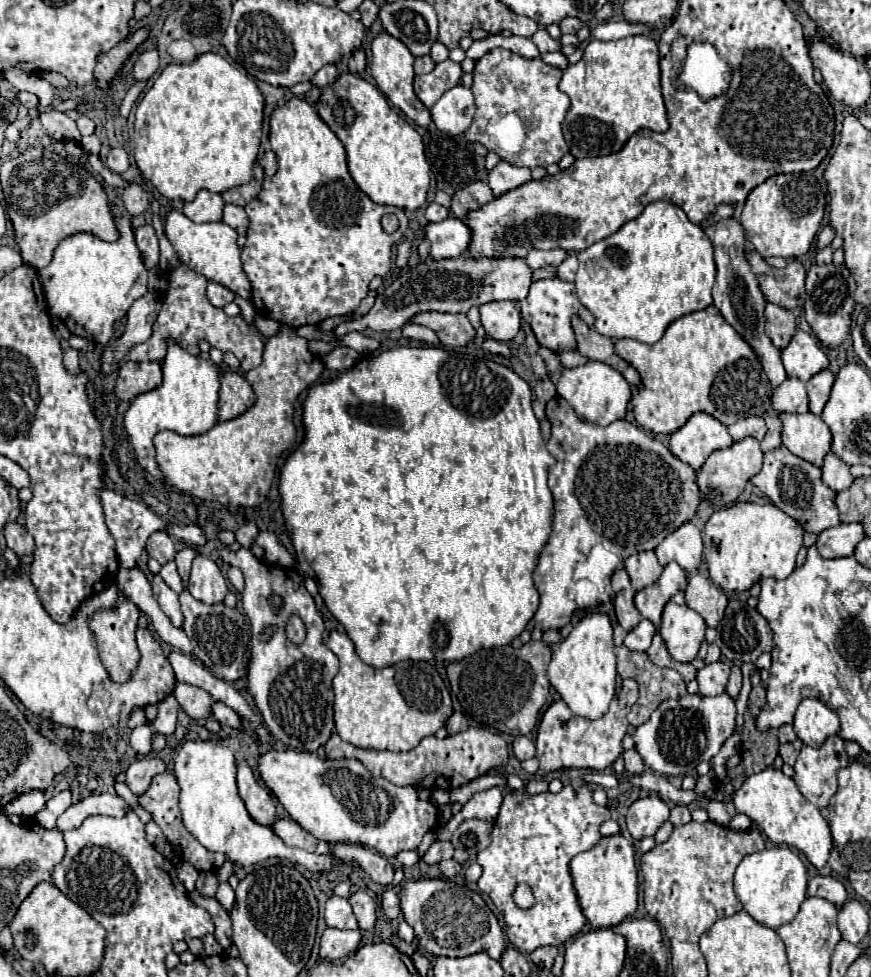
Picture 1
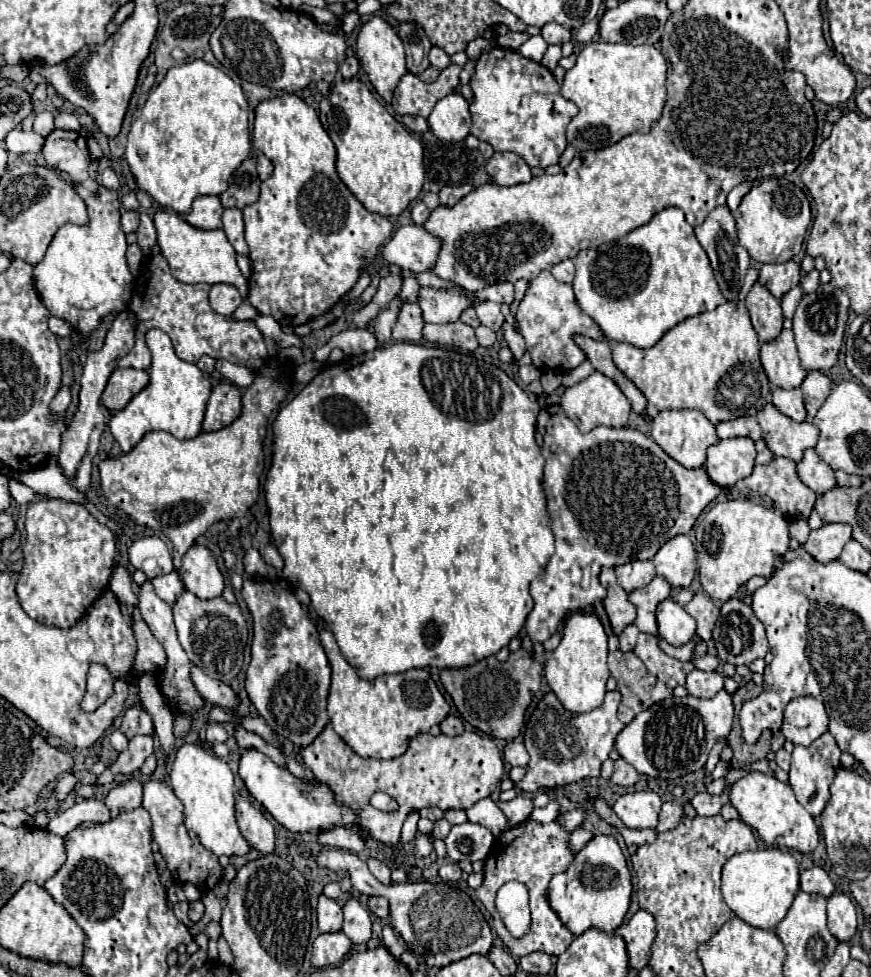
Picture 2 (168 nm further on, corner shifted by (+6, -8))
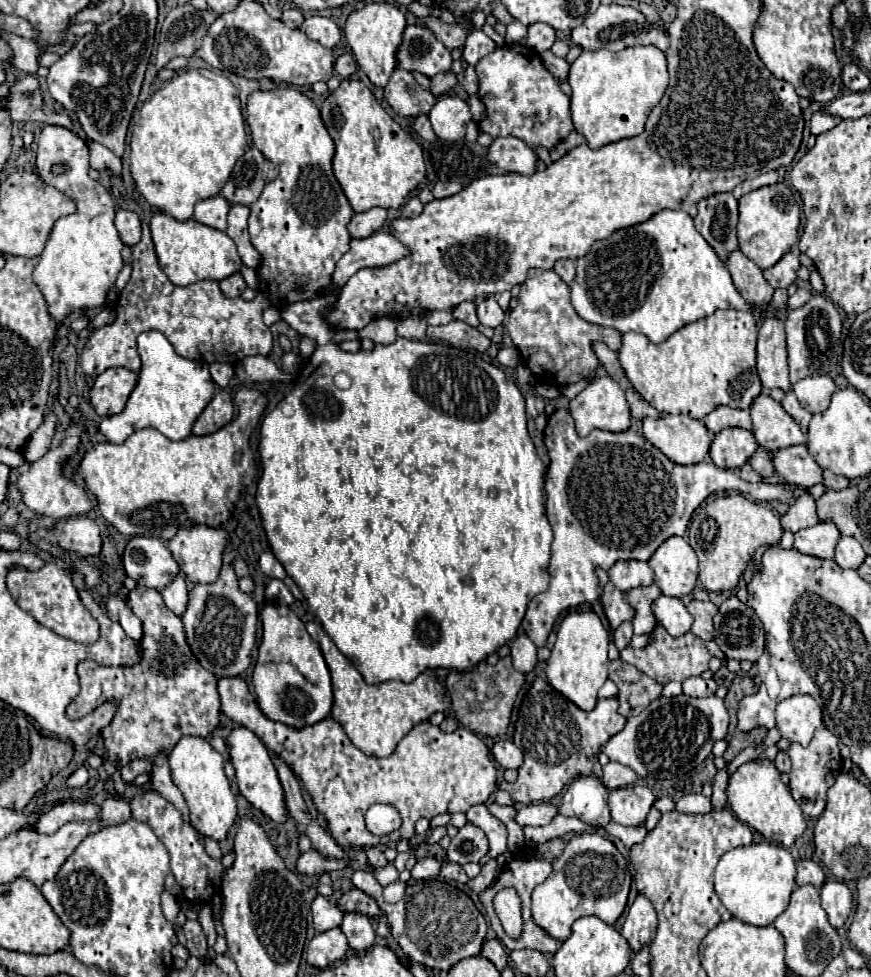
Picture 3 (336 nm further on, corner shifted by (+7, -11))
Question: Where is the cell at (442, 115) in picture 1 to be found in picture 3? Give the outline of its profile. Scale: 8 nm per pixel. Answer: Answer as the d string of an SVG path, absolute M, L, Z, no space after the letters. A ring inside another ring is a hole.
M441 96L431 108L429 120L441 140L455 142L465 136L465 128L471 122L471 112L467 102L459 96Z

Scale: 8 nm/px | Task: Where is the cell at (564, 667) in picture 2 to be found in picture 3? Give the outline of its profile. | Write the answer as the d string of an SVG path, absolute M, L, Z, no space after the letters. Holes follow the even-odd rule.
M593 610L587 612L571 612L563 618L557 642L551 650L547 660L547 680L549 684L575 702L581 710L593 710L597 704L597 692L607 680L607 646L609 646L609 632L601 624L599 616Z

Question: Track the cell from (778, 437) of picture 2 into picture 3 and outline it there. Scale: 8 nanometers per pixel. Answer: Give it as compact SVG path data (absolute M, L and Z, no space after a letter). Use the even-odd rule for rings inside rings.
M759 394L751 404L751 422L753 434L759 446L769 452L787 448L793 444L805 444L807 438L795 420L783 410L783 406L773 400L769 394Z

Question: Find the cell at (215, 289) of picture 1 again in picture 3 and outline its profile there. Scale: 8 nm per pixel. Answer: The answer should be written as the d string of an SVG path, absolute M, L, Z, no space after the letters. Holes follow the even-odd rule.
M235 272L235 274L231 274L229 278L221 280L221 282L219 282L219 286L221 286L223 294L225 294L225 296L231 296L231 298L241 296L241 294L243 294L243 290L247 288L247 284L245 284L245 280L243 280L241 272Z

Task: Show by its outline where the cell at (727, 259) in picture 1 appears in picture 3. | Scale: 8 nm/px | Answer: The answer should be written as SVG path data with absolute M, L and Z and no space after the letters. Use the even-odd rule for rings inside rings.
M717 192L697 204L695 226L703 238L715 248L721 260L727 260L727 252L737 248L737 200L731 192Z

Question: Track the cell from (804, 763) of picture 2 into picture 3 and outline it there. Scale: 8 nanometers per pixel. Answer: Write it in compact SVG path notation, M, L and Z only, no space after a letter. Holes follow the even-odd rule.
M825 726L817 728L815 730L815 736L813 740L809 742L809 746L801 746L801 744L791 744L787 754L791 758L791 782L789 782L789 788L791 788L791 794L793 794L793 800L799 804L799 808L803 810L805 816L809 818L819 818L821 812L825 810L825 794L827 790L835 784L835 778L839 776L841 772L841 754L839 754L839 746L837 746L839 738L835 734L831 734Z

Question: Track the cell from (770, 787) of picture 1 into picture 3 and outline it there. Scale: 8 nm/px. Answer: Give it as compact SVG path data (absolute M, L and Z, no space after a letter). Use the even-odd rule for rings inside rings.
M769 758L749 760L749 762L741 764L729 776L727 800L729 800L731 810L735 812L735 816L741 822L745 822L747 826L755 828L767 840L775 840L775 842L779 842L783 846L791 846L795 842L795 838L799 838L807 828L801 808L791 798L789 786L785 786L781 782L779 770L775 768L773 760L769 760Z

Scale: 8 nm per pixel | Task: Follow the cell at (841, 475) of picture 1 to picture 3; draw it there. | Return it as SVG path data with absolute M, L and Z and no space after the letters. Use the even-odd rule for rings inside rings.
M803 444L771 452L771 462L779 476L803 488L811 488L813 484L823 482L823 470L819 464L815 464L815 460L811 460L807 446Z

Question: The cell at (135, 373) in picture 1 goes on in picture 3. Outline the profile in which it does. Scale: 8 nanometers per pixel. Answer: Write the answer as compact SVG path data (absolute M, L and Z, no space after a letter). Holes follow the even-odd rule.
M107 368L95 378L89 390L89 402L101 418L119 414L125 408L135 384L137 372L131 372L127 368Z

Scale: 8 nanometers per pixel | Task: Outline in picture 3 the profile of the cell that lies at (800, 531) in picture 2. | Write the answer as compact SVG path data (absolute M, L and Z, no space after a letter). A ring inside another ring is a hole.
M805 494L797 502L793 502L789 512L781 518L781 526L791 532L797 532L799 528L815 526L817 522L819 522L819 518L817 518L815 500L811 498L811 494Z

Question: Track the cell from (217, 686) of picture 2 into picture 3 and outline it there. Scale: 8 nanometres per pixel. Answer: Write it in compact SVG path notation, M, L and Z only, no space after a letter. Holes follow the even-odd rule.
M239 676L221 678L219 696L221 712L233 722L253 730L303 782L305 790L311 794L315 810L327 820L327 828L341 848L359 852L365 846L395 844L403 838L409 840L415 834L415 822L419 818L431 820L443 812L467 812L471 806L487 802L497 790L497 770L491 762L489 750L485 742L465 726L445 734L429 724L429 720L415 724L391 756L377 758L357 750L333 718L325 718L299 730L269 720L253 700L245 680ZM377 802L391 804L401 814L401 828L389 836L373 836L371 832L365 832L363 816L369 806Z

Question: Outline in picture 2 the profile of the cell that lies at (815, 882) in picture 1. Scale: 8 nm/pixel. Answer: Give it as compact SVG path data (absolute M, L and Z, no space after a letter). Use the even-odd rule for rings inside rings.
M810 867L810 869L802 871L800 889L804 893L816 893L822 897L830 897L836 891L832 879L828 877L828 873L822 867Z

